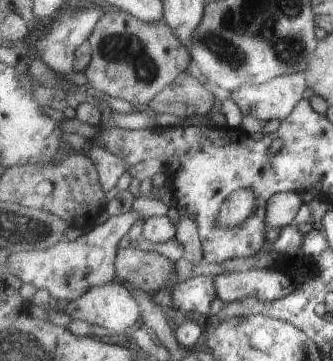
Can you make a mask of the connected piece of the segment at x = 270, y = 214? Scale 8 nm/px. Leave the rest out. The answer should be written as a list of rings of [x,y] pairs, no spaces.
[[[277,193],[269,199],[266,210],[266,226],[285,228],[289,226],[299,208],[303,206],[301,193]]]

